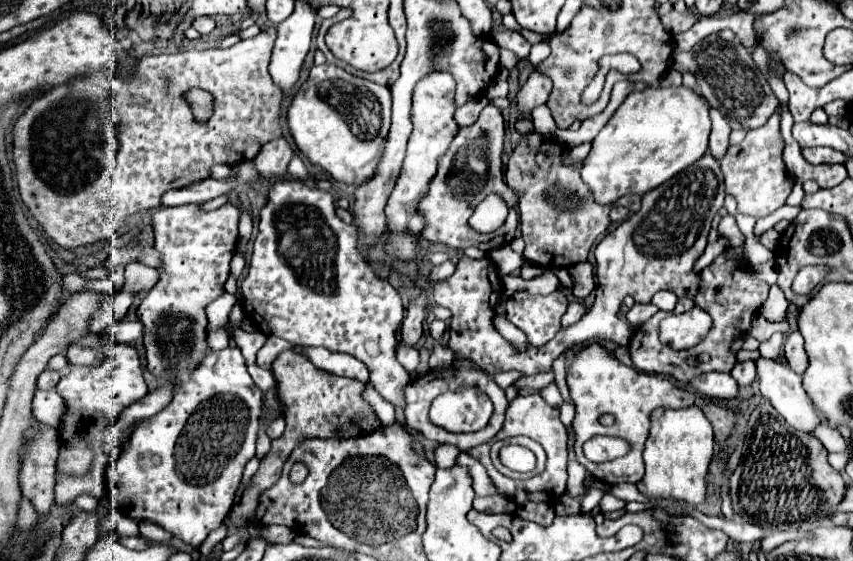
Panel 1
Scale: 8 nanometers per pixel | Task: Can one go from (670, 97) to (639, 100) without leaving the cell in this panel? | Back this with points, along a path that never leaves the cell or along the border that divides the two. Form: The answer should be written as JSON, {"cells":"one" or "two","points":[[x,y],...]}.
{"cells":"one","points":[[657,113],[641,106]]}

